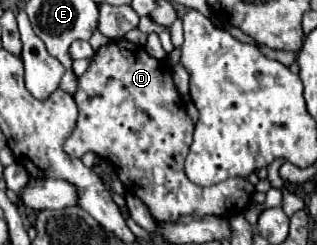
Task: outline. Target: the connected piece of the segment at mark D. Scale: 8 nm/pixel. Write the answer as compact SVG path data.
M126 39L98 47L86 73L78 77L74 101L78 105L78 121L64 143L64 151L70 157L82 157L88 151L92 151L98 157L110 161L126 191L144 201L156 223L174 223L184 215L232 217L242 213L244 207L252 201L254 185L242 177L232 177L212 187L200 187L188 181L184 173L184 159L193 142L195 124L184 109L182 97L172 81L170 67L150 57L150 53L144 47L128 43Z

